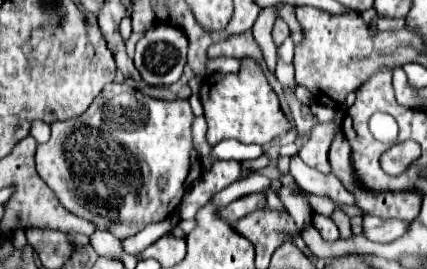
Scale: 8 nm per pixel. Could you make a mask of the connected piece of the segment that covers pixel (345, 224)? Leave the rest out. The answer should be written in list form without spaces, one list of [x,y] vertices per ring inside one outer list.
[[[334,211],[332,221],[338,225],[338,229],[340,229],[340,233],[342,233],[342,239],[350,239],[350,237],[352,237],[352,231],[350,231],[350,217],[348,217],[348,215],[344,215],[342,211]]]

